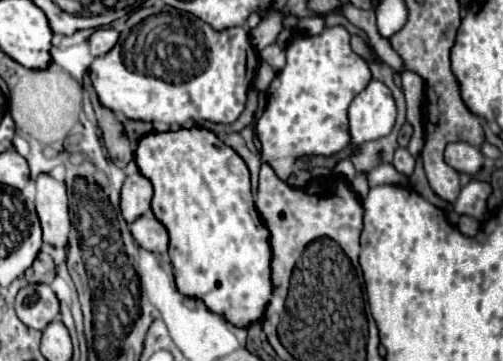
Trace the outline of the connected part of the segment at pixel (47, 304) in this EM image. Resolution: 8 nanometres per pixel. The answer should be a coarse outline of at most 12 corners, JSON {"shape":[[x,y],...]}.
{"shape":[[48,284],[24,286],[16,314],[44,330],[60,314]]}

